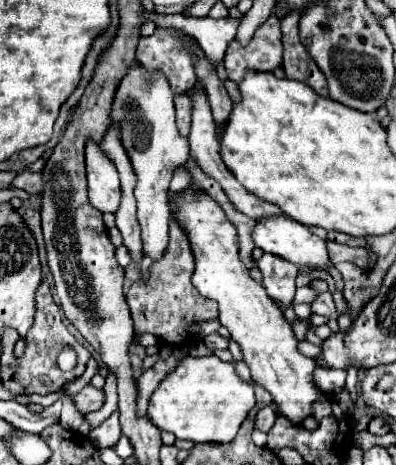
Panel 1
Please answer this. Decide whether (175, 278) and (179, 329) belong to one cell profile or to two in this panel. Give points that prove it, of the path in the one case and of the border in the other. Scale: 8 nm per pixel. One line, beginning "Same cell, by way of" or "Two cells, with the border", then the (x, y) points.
Same cell, by way of (170, 300)

